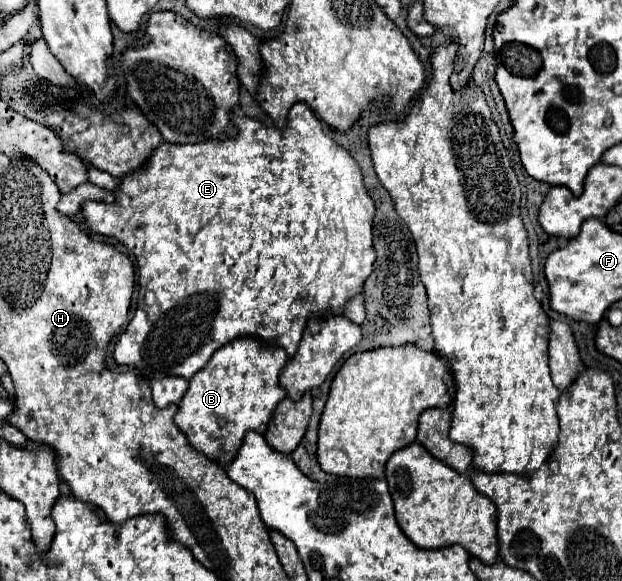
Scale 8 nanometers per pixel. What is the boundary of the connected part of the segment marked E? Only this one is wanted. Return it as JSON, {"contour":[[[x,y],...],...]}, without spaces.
{"contour":[[[295,103],[287,115],[287,127],[279,129],[277,125],[263,125],[251,117],[235,117],[233,125],[237,127],[237,135],[231,139],[207,139],[201,143],[161,143],[155,147],[151,157],[143,167],[121,177],[119,187],[113,193],[115,201],[85,201],[81,205],[81,213],[85,217],[85,225],[91,233],[101,233],[115,237],[121,241],[137,259],[139,265],[139,287],[147,291],[145,299],[151,301],[147,307],[137,307],[133,319],[121,333],[115,347],[115,361],[119,365],[133,365],[145,379],[163,379],[171,375],[179,375],[191,379],[199,369],[207,365],[211,355],[225,343],[237,337],[259,337],[267,343],[281,345],[289,357],[295,355],[297,345],[301,341],[301,333],[305,329],[307,317],[325,315],[325,313],[341,313],[345,303],[363,289],[365,279],[373,271],[375,251],[371,243],[371,221],[373,221],[373,201],[363,187],[363,175],[353,157],[339,143],[335,143],[325,129],[325,125],[315,117],[315,113],[305,103]]]}

